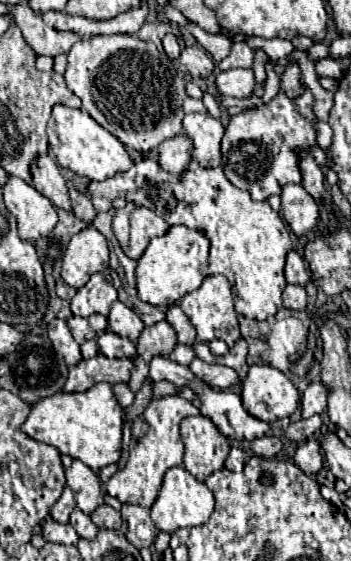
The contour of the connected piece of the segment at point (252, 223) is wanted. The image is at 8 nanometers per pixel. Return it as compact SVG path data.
M146 158L108 180L92 180L88 192L98 212L108 212L114 198L126 198L128 202L154 210L170 226L184 224L202 230L212 242L206 276L222 274L230 280L238 314L262 322L268 316L274 316L282 306L282 290L286 286L284 262L286 254L292 250L288 226L266 200L254 202L248 192L232 186L220 166L202 168L192 160L190 168L182 172L180 178L172 178L172 174L164 172L156 160Z

